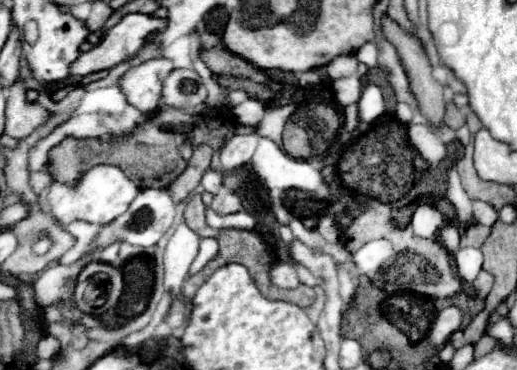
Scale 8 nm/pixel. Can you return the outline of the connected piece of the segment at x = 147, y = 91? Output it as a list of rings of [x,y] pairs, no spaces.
[[[153,58],[139,66],[129,68],[119,78],[119,88],[127,96],[127,102],[133,104],[143,114],[155,112],[159,108],[159,96],[163,78],[173,70],[173,62],[167,58]]]

